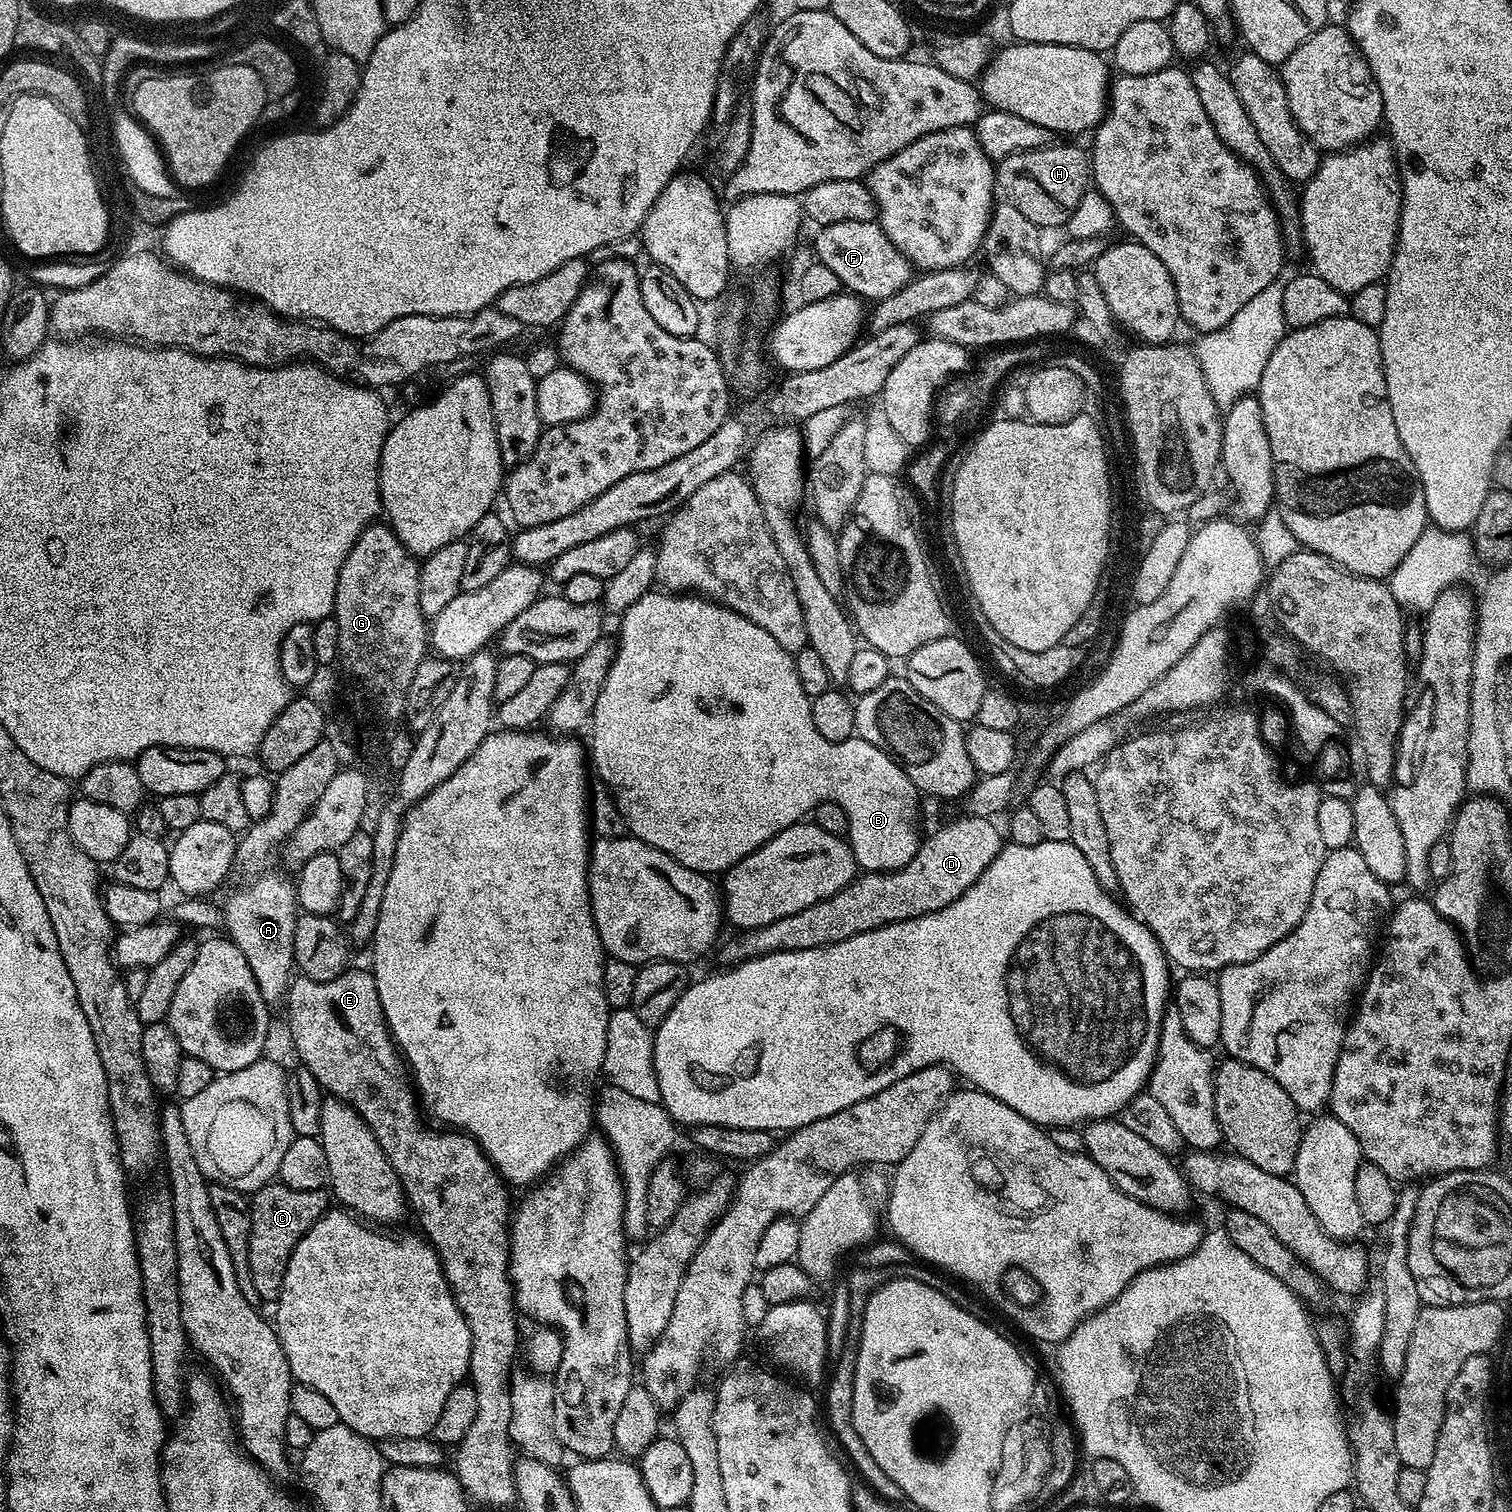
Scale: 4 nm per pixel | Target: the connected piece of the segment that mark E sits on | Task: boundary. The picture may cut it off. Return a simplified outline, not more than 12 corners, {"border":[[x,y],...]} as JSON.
{"border":[[376,977],[293,979],[299,1063],[370,1126],[470,1326],[454,1471],[515,1505],[505,1181],[420,1121]]}

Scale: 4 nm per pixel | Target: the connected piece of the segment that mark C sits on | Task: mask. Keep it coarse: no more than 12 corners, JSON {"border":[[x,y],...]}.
{"border":[[324,1188],[251,1193],[250,1282],[280,1299],[294,1246],[329,1211]]}

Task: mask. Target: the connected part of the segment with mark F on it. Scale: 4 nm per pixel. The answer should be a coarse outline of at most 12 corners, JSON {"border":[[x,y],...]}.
{"border":[[876,220],[825,224],[815,259],[868,302],[910,283]]}

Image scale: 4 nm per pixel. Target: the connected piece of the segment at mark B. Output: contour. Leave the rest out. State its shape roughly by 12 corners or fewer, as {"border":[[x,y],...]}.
{"border":[[699,594],[622,615],[590,764],[723,874],[818,802],[857,869],[920,849],[883,748],[818,734],[793,653]]}

